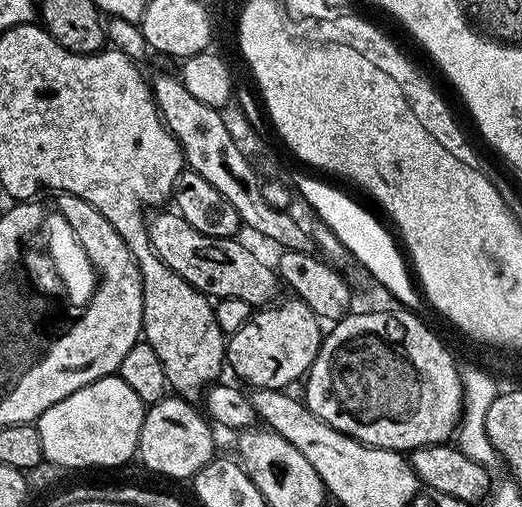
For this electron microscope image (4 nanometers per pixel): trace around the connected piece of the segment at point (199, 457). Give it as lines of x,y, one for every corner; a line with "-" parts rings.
167,394
144,411
137,456
138,459
143,459
143,464
149,471
183,480
186,476
187,479
194,477
196,472
216,459
212,425
208,417
200,409
199,413
191,404
194,403
190,399
178,394

